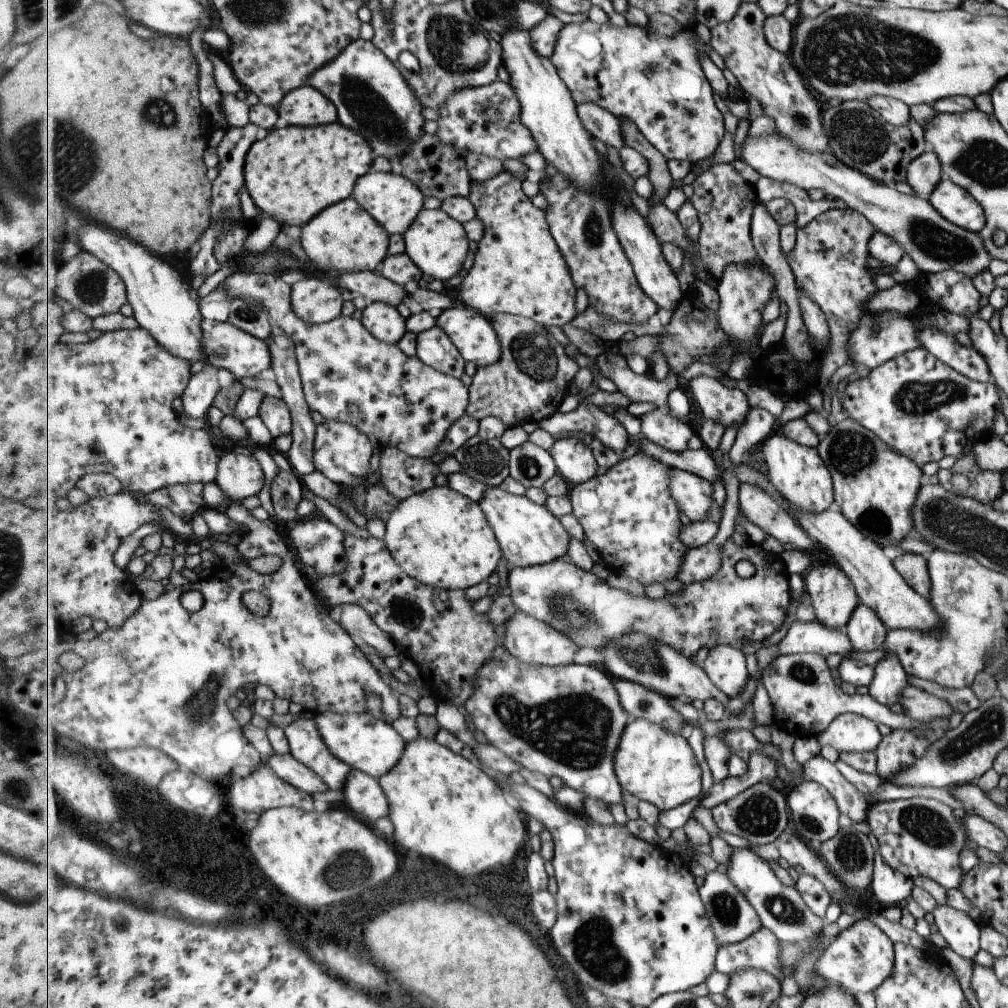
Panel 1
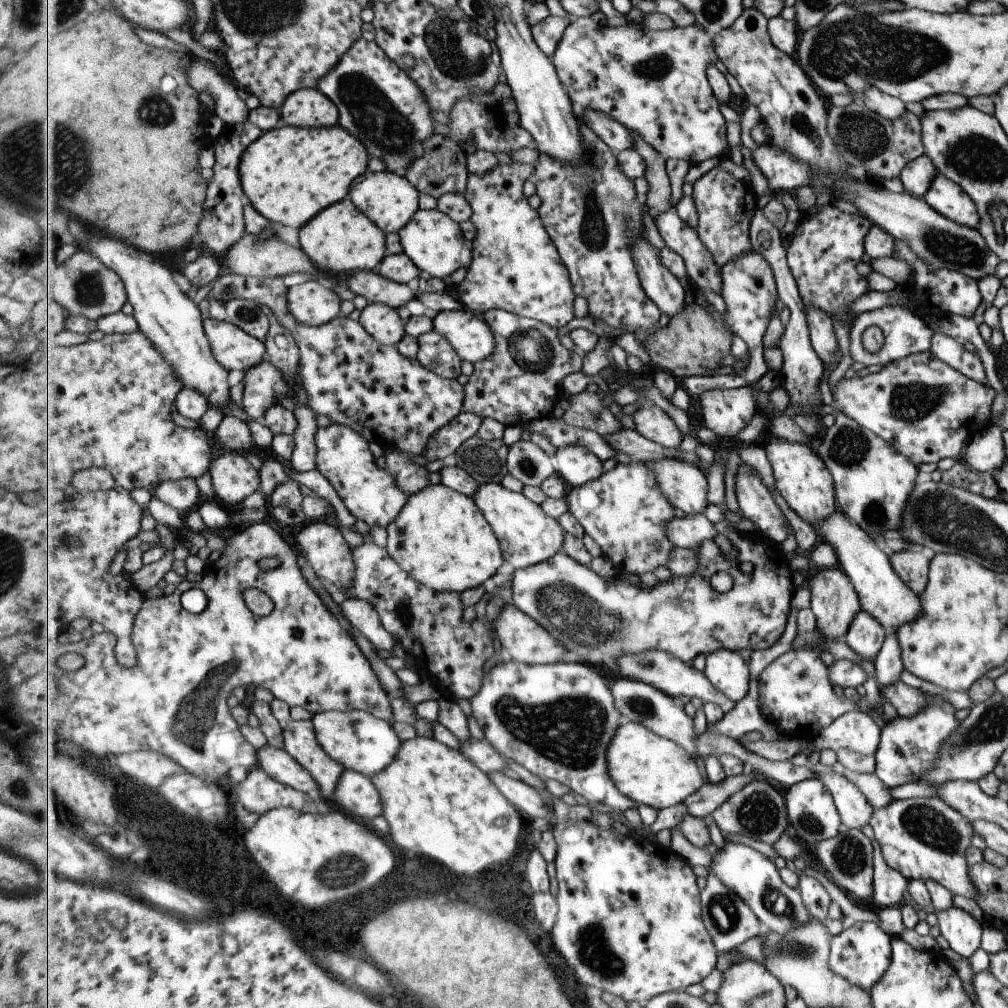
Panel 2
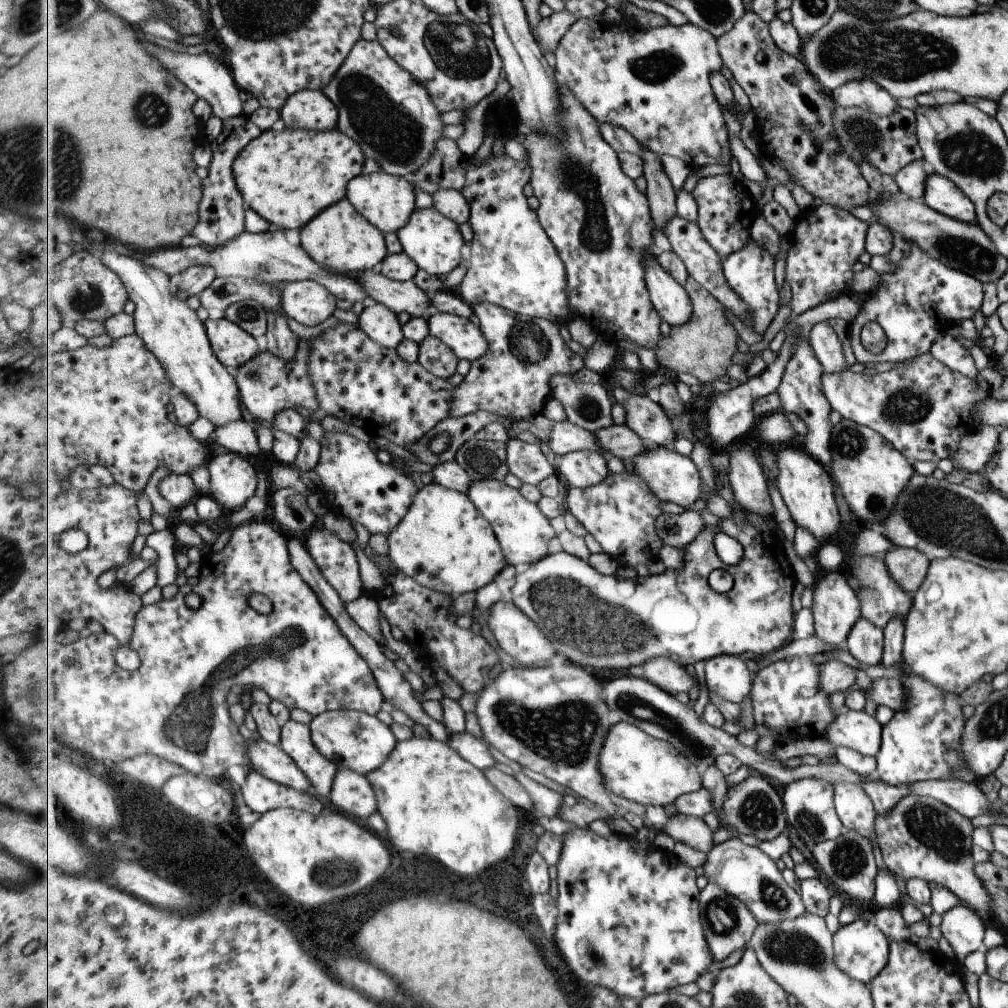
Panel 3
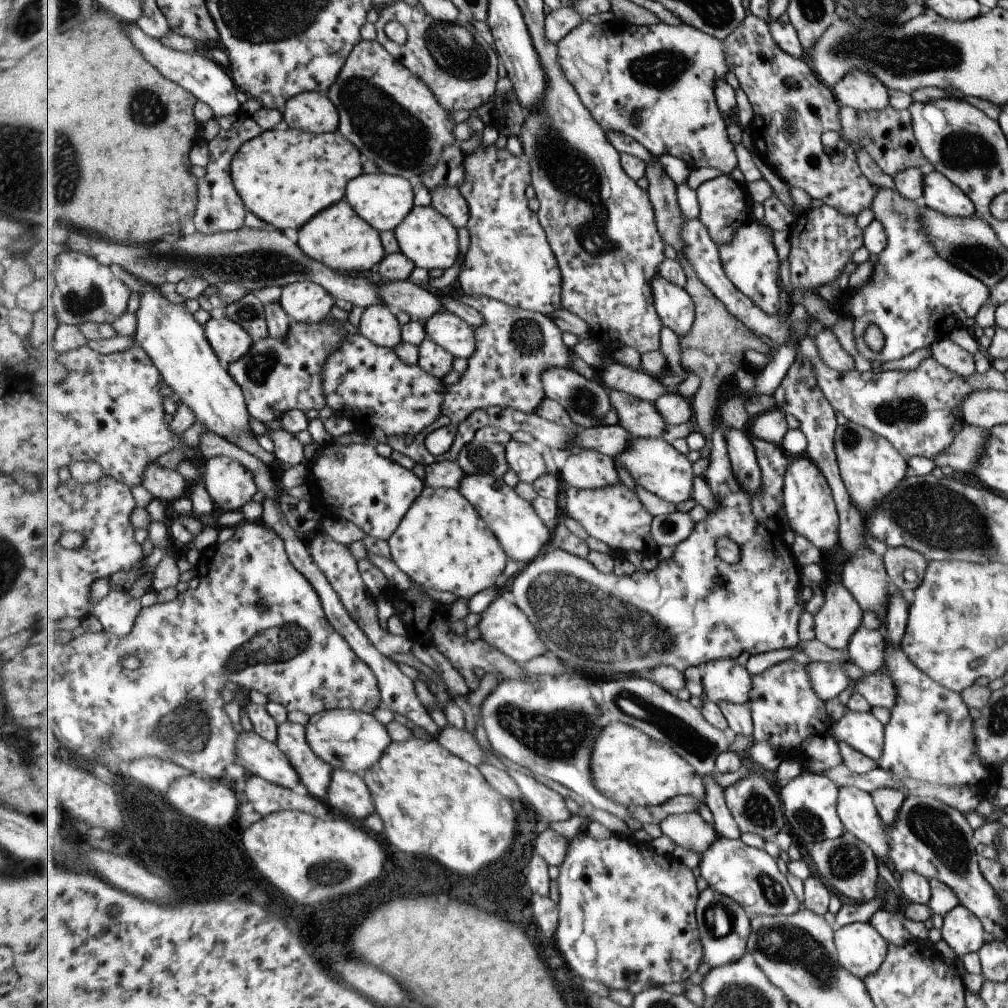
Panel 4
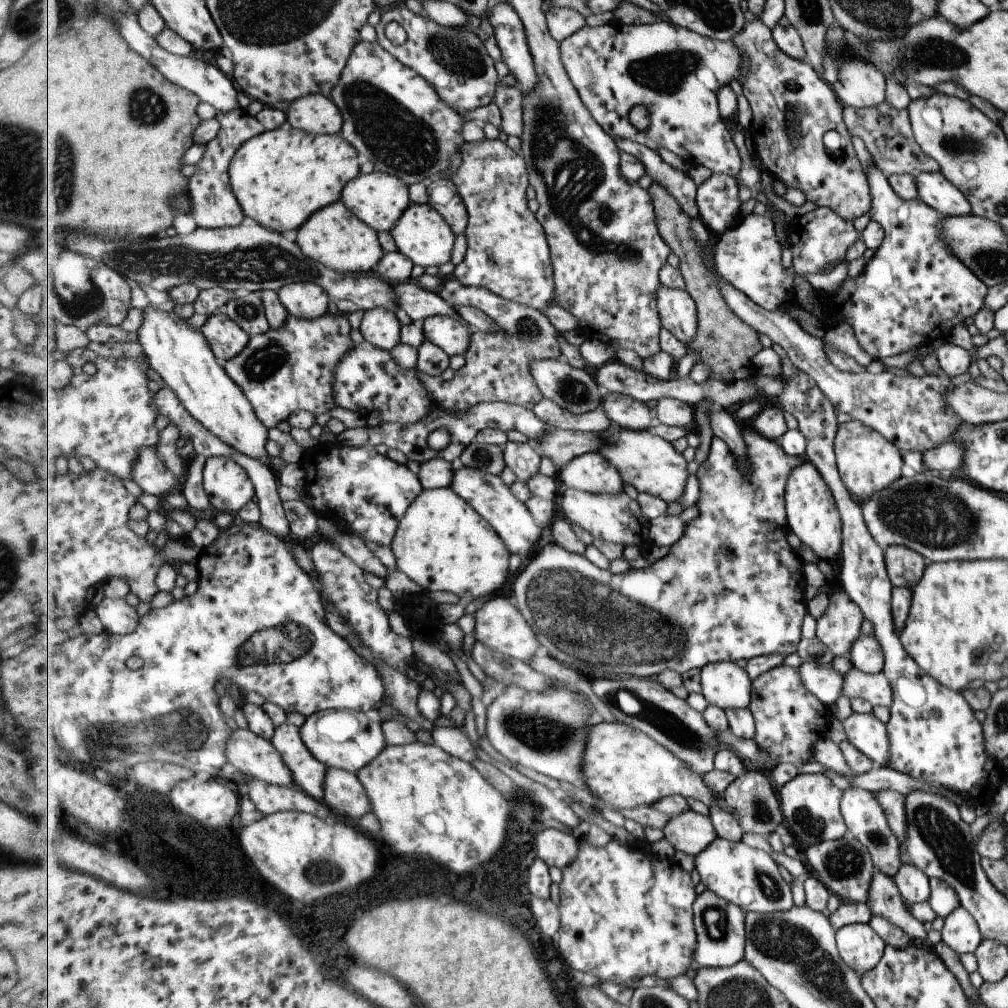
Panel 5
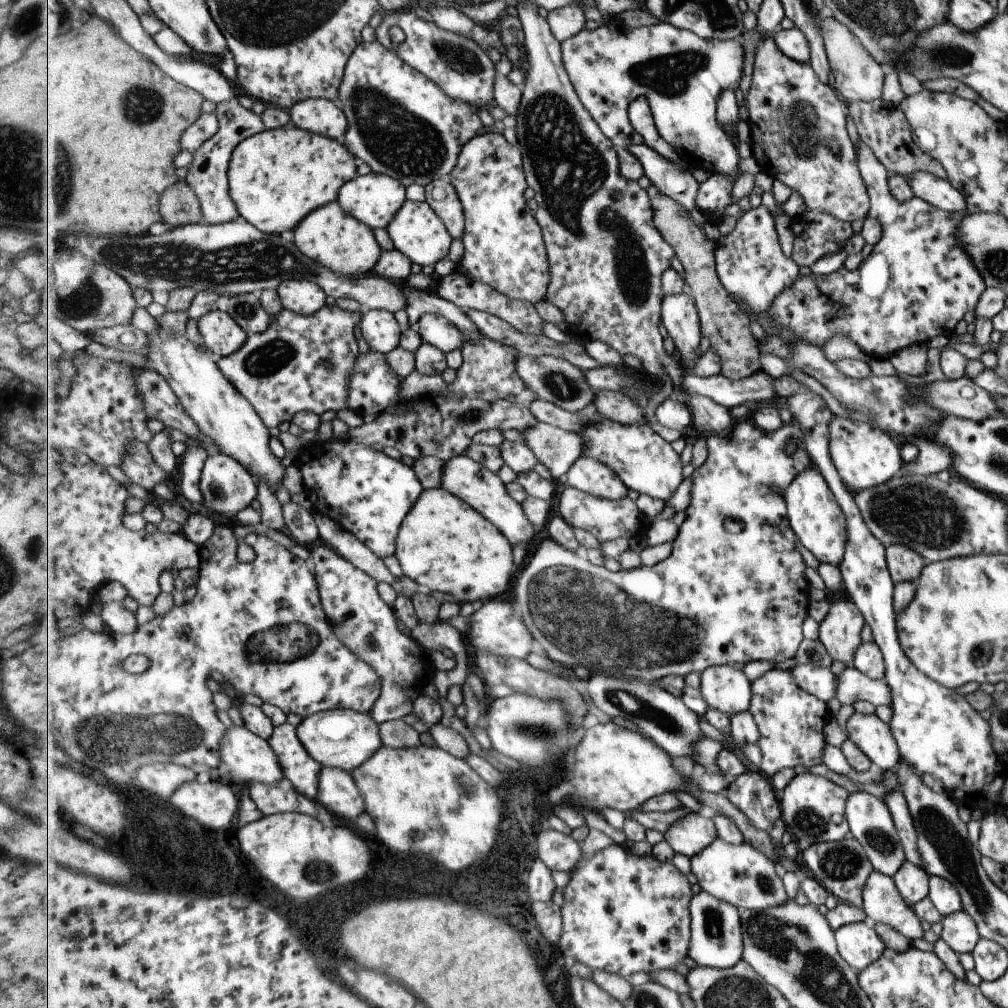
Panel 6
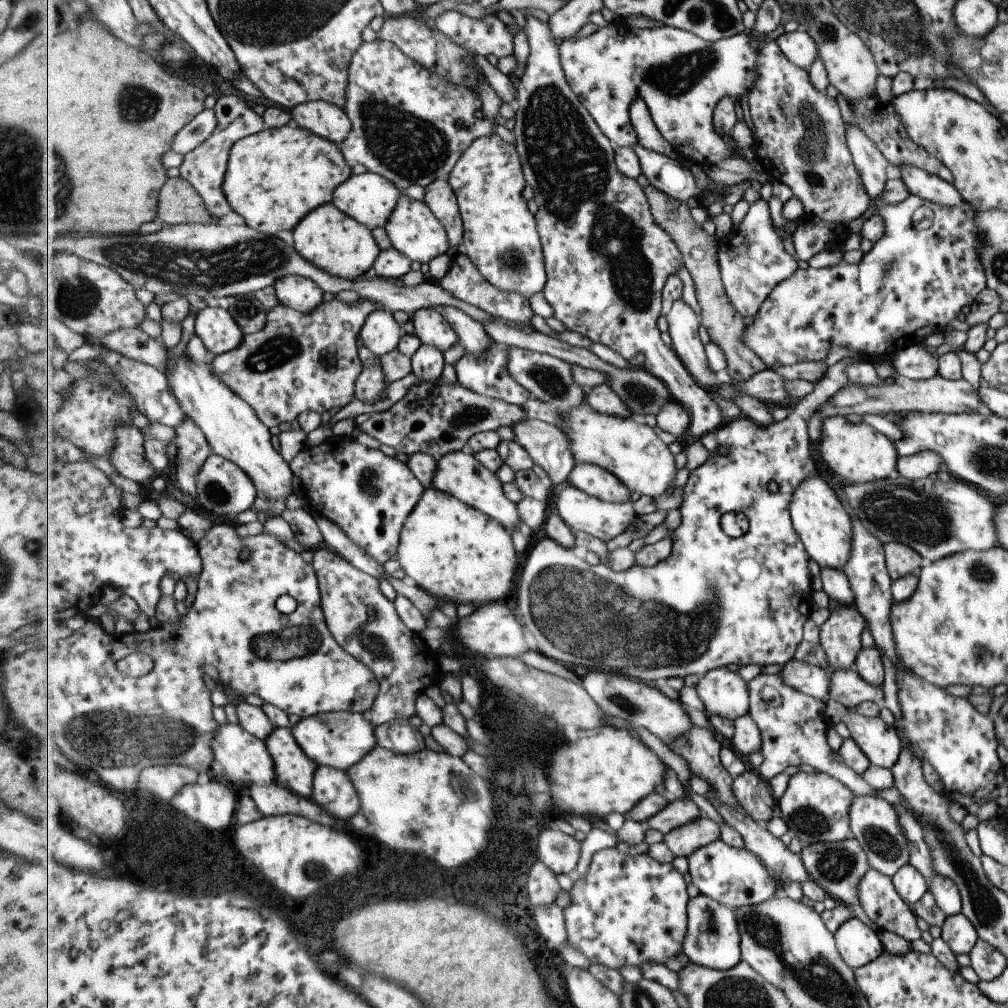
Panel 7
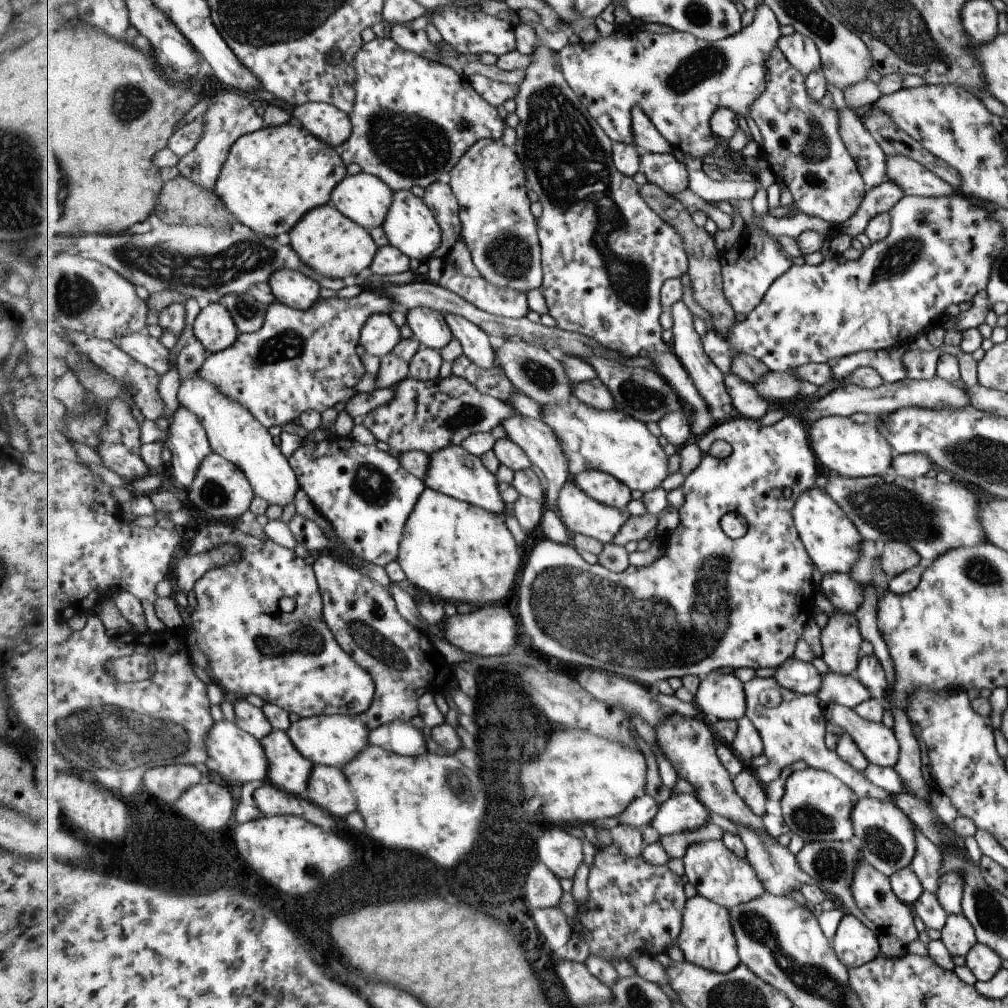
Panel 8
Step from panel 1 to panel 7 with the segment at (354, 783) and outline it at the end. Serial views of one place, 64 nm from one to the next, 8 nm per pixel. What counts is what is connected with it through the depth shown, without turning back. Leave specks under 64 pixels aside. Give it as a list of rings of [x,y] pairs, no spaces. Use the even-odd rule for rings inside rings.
[[[320,765],[316,772],[312,799],[327,812],[351,820],[360,812],[360,794],[347,771]]]

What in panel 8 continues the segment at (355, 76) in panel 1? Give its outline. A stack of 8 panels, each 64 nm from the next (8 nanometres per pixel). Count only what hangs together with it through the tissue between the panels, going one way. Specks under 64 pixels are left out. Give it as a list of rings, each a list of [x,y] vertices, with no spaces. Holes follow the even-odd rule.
[[[389,33],[364,44],[355,60],[355,72],[355,106],[350,115],[352,136],[336,150],[344,158],[345,165],[357,164],[363,173],[379,176],[395,193],[409,191],[413,186],[426,190],[435,182],[447,179],[479,140],[505,138],[505,120],[499,110],[477,92],[469,78],[457,74],[449,66],[429,62],[401,48]]]

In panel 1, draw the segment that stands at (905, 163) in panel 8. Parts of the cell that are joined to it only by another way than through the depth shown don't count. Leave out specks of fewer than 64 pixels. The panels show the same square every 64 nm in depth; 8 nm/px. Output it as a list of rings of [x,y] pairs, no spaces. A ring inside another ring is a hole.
[[[941,178],[928,194],[929,204],[951,224],[977,233],[984,226],[984,212],[977,201],[949,179]]]

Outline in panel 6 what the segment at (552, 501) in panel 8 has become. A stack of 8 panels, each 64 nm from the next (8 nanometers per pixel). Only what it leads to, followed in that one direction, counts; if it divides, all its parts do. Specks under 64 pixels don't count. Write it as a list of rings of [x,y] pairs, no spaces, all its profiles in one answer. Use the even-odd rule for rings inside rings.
[[[538,422],[535,426],[525,429],[520,438],[532,448],[539,463],[548,468],[553,481],[561,487],[564,486],[566,474],[574,462],[582,457],[582,436],[551,424]]]

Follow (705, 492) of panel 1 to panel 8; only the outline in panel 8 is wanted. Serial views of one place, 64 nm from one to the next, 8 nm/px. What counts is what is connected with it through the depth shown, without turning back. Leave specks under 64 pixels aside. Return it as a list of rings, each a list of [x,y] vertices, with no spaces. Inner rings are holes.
[[[571,396],[565,404],[542,406],[542,422],[551,426],[563,446],[563,452],[569,460],[571,475],[580,475],[589,468],[615,476],[617,480],[628,485],[633,491],[646,493],[661,491],[661,484],[669,472],[669,458],[657,440],[649,432],[647,424],[635,420],[624,411],[597,410],[584,404],[577,396]]]

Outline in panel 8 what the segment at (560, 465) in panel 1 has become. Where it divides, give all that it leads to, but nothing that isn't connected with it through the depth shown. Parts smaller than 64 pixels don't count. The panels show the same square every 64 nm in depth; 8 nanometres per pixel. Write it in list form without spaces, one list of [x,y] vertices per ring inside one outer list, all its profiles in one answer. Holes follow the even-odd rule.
[[[589,468],[580,475],[573,475],[571,480],[602,504],[626,508],[632,503],[632,489],[617,480],[615,476],[602,472],[600,469]]]

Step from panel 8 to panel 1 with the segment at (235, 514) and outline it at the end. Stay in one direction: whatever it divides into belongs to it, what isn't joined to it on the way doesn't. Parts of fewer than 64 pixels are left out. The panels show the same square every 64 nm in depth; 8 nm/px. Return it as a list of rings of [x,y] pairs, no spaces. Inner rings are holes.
[[[231,451],[221,458],[215,482],[231,501],[241,501],[259,496],[266,476],[253,456]]]

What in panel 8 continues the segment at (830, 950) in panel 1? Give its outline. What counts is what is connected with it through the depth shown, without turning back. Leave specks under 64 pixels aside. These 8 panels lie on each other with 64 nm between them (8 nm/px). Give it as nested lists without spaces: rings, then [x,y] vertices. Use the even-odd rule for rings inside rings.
[[[848,913],[842,916],[833,935],[832,944],[837,957],[848,969],[861,967],[879,955],[877,938],[857,918]]]

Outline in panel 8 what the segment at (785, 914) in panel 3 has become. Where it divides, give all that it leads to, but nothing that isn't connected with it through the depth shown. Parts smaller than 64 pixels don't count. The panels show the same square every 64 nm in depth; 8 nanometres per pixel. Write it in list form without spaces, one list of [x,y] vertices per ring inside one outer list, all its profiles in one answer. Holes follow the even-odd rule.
[[[705,840],[691,846],[682,860],[685,860],[688,882],[695,887],[697,894],[725,908],[740,907],[767,894],[765,882],[753,862],[747,856],[737,856],[721,840]]]

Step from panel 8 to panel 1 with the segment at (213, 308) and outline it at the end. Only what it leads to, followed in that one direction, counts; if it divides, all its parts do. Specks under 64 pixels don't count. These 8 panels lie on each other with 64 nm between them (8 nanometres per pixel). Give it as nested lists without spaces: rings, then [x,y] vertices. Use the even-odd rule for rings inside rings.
[[[207,318],[203,320],[204,349],[207,362],[215,369],[225,368],[237,377],[255,376],[272,366],[272,352],[267,341],[261,340],[227,321],[216,321]]]

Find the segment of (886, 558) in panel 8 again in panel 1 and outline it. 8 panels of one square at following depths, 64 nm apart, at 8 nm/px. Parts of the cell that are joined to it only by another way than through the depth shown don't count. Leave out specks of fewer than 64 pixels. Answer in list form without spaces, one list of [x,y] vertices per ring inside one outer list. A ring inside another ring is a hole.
[[[903,553],[892,560],[893,568],[899,576],[919,595],[926,599],[930,589],[930,578],[925,556]]]

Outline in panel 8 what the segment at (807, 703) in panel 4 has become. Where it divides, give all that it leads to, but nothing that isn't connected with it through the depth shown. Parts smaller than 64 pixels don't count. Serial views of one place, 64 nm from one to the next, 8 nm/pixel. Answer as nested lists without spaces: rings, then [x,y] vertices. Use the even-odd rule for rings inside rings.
[[[774,677],[753,678],[745,683],[745,693],[748,694],[748,711],[746,717],[751,718],[764,742],[764,755],[769,760],[763,767],[756,769],[760,782],[765,787],[779,780],[781,772],[794,762],[803,761],[809,768],[831,773],[837,780],[843,782],[860,798],[891,801],[891,793],[873,786],[864,776],[864,772],[851,768],[835,752],[829,752],[823,746],[825,736],[825,720],[819,708],[819,700],[814,695],[803,695],[783,688]],[[777,690],[781,694],[778,706],[769,706],[769,692]]]

